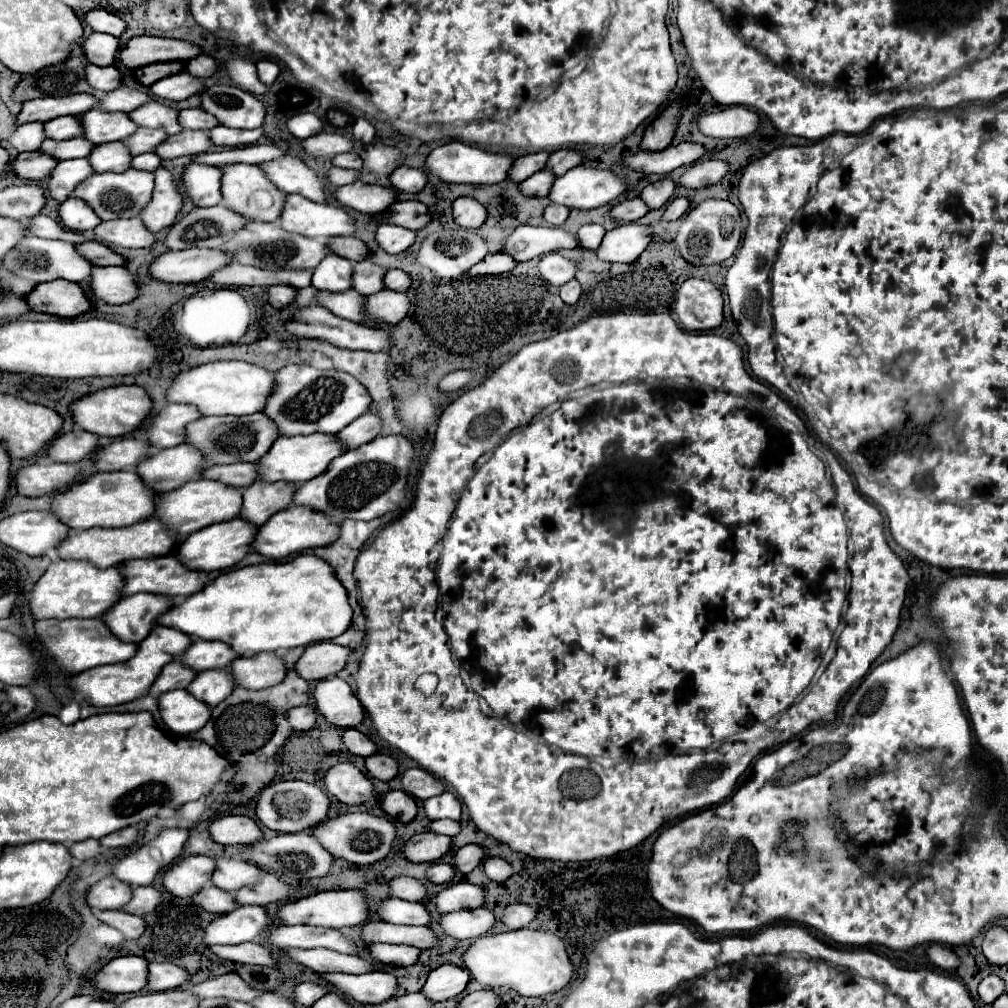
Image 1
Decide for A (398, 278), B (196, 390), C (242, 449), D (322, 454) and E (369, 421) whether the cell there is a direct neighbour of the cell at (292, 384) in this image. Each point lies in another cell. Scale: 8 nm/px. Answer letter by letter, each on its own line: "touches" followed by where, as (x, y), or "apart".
A: apart
B: touches (271, 391)
C: touches (273, 421)
D: touches (307, 434)
E: touches (351, 422)

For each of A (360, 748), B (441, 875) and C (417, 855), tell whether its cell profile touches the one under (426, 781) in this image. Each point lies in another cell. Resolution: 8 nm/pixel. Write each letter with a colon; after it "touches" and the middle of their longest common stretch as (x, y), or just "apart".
A: apart
B: apart
C: apart

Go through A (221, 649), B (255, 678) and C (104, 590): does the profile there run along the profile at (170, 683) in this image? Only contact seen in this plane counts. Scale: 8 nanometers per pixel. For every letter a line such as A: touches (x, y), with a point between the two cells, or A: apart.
A: touches (186, 665)
B: apart
C: apart

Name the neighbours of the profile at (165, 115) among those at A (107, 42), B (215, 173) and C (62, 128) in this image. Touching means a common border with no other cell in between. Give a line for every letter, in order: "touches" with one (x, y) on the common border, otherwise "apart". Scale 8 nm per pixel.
A: apart
B: apart
C: apart

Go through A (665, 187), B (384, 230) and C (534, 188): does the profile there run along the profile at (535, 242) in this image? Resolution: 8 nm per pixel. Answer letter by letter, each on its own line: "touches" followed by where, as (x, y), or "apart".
A: apart
B: apart
C: apart

